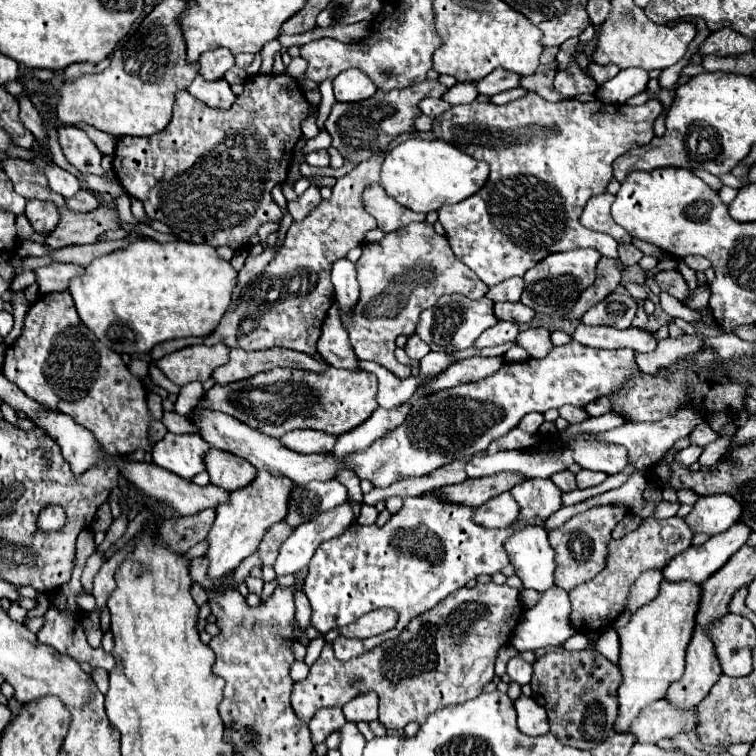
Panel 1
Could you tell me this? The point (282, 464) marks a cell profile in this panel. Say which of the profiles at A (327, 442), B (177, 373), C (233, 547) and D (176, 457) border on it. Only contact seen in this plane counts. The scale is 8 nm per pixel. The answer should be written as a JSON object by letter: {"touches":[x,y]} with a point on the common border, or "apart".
{"A":{"touches":[297,451]},"B":"apart","C":{"touches":[277,475]},"D":{"touches":[205,440]}}

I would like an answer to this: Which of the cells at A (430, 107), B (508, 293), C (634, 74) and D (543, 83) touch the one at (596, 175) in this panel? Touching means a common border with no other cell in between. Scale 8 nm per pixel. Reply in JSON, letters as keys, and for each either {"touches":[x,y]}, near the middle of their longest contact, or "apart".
{"A":{"touches":[442,113]},"B":{"touches":[506,279]},"C":{"touches":[610,103]},"D":{"touches":[543,97]}}

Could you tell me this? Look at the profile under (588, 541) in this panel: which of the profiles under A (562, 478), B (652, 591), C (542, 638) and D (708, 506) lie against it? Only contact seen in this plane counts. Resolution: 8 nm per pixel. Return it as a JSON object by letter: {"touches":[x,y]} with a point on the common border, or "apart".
{"A":"apart","B":"apart","C":{"touches":[561,589]},"D":"apart"}

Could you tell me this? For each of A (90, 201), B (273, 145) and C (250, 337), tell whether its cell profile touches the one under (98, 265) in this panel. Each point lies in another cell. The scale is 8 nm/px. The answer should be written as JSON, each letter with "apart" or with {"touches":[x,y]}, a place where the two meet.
{"A":"apart","B":{"touches":[197,243]},"C":{"touches":[218,323]}}

